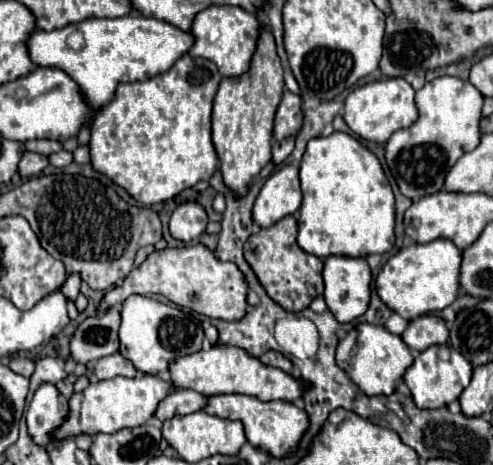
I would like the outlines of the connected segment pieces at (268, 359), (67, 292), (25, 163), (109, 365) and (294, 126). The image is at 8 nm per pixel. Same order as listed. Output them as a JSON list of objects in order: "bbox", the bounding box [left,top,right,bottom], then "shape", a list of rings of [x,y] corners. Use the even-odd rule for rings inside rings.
[{"bbox":[260,352,292,372],"shape":[[[266,352],[264,356],[260,356],[260,362],[266,364],[266,366],[272,366],[272,368],[280,368],[284,372],[292,372],[292,362],[282,354],[282,352]]]},{"bbox":[60,274,80,300],"shape":[[[72,274],[66,278],[66,284],[60,288],[60,292],[66,296],[66,300],[76,300],[78,294],[80,294],[80,276],[78,274]]]},{"bbox":[18,152,48,178],"shape":[[[24,152],[20,164],[18,164],[18,172],[22,178],[30,178],[30,176],[38,176],[44,168],[48,166],[48,158],[34,154],[34,152]]]},{"bbox":[94,354,136,380],"shape":[[[112,354],[112,356],[106,356],[106,358],[98,360],[98,364],[94,368],[94,376],[98,380],[106,380],[106,378],[114,378],[114,376],[134,378],[136,376],[136,368],[122,354]]]},{"bbox":[274,90,304,140],"shape":[[[284,90],[284,96],[274,120],[274,138],[284,140],[290,136],[296,136],[302,128],[302,122],[304,122],[302,98],[298,94],[292,94],[290,90]]]}]

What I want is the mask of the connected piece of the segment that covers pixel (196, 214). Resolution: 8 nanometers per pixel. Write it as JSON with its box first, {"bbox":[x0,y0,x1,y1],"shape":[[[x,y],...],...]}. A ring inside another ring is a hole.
{"bbox":[168,202,208,242],"shape":[[[184,202],[170,216],[168,228],[170,228],[172,238],[190,242],[206,230],[206,224],[208,224],[208,216],[206,216],[204,208],[196,202]]]}

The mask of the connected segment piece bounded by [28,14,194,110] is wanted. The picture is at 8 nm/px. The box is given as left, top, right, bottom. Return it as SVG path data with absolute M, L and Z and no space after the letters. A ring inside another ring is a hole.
M128 14L122 18L84 20L74 26L70 24L52 32L36 30L28 40L28 50L36 66L52 66L68 72L68 76L72 76L72 80L80 84L80 90L84 92L88 104L98 110L112 100L114 90L120 82L138 82L166 72L182 54L190 50L192 44L194 36L176 28L174 24L156 18L146 18L140 14ZM72 28L82 30L84 34L86 44L82 50L72 50L66 44L66 38L72 34Z

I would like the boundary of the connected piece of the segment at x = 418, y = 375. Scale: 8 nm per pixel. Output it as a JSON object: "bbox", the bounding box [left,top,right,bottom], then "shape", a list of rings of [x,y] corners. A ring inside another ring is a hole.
{"bbox":[404,344,472,410],"shape":[[[448,344],[432,346],[432,348],[420,352],[420,356],[414,360],[414,364],[404,374],[404,382],[408,384],[416,406],[428,408],[428,410],[436,410],[436,408],[442,408],[450,402],[458,400],[458,396],[470,384],[470,378],[472,378],[472,364],[460,352],[450,348]]]}

